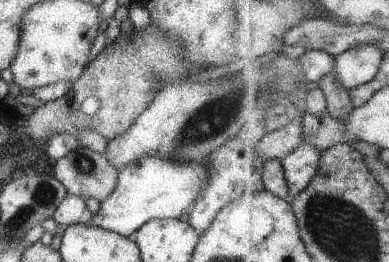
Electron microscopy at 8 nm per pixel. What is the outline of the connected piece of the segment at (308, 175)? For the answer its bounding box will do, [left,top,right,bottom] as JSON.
[281,143,322,198]

